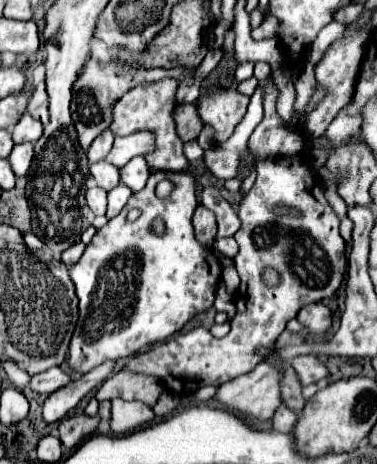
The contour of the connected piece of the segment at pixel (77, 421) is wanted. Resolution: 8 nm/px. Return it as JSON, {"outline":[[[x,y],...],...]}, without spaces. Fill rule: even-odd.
{"outline":[[[73,416],[73,418],[63,418],[59,422],[59,440],[65,448],[75,448],[79,446],[87,436],[91,436],[95,432],[99,424],[99,418],[91,418],[91,416]]]}

